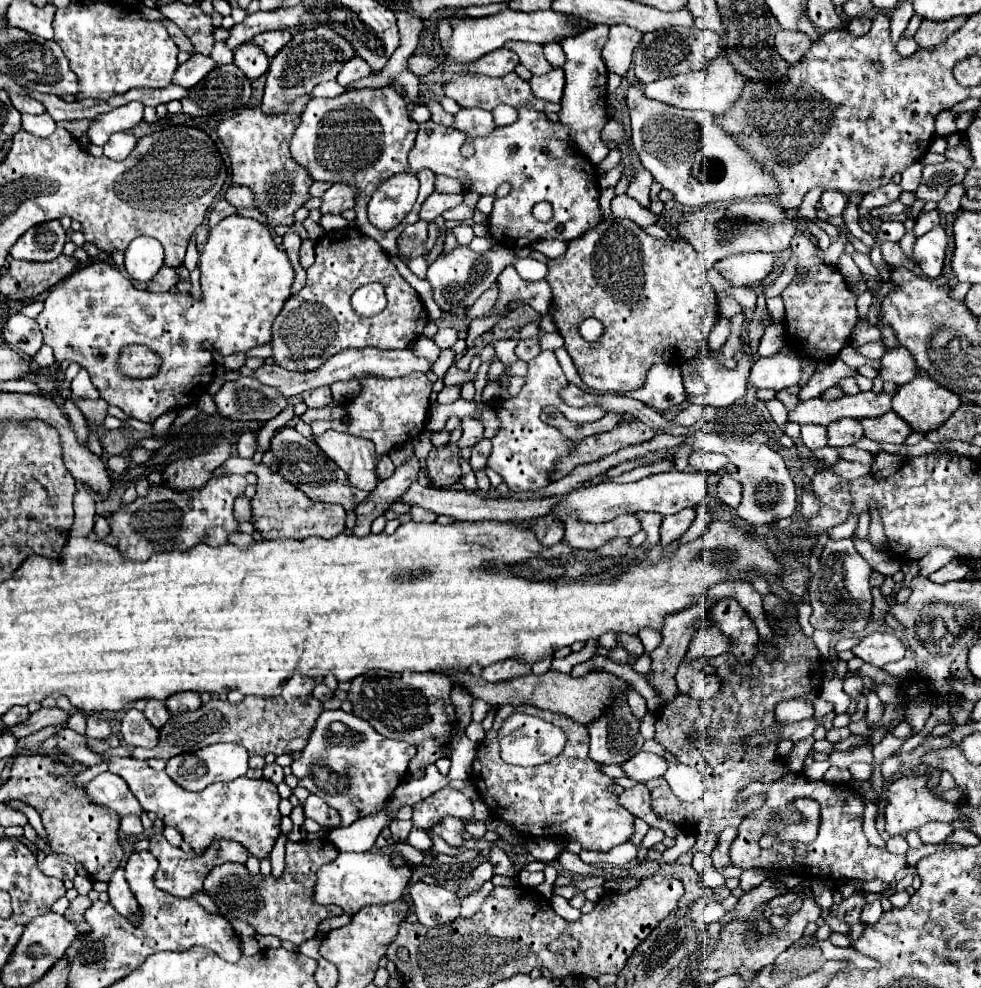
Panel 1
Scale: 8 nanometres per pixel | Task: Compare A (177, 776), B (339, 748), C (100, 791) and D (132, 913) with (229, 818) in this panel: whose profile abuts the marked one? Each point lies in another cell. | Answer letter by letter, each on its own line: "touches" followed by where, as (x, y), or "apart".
A: touches (204, 788)
B: apart
C: touches (128, 787)
D: apart

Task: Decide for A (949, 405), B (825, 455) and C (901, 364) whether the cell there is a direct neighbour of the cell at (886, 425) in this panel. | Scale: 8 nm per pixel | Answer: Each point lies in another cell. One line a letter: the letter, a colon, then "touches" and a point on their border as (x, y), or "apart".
A: touches (902, 419)
B: apart
C: apart

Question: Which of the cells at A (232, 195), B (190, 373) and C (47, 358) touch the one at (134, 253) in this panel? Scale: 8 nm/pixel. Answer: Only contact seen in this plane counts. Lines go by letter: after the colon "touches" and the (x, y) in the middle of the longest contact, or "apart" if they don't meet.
A: apart
B: touches (127, 275)
C: apart

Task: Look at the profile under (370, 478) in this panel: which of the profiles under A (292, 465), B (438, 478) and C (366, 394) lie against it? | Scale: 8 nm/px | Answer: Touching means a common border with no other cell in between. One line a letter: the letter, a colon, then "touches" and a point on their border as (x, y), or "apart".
A: touches (340, 469)
B: apart
C: touches (366, 439)

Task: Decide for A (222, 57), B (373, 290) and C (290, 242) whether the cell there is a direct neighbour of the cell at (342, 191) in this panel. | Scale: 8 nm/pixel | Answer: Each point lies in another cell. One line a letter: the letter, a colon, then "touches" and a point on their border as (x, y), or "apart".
A: apart
B: apart
C: apart

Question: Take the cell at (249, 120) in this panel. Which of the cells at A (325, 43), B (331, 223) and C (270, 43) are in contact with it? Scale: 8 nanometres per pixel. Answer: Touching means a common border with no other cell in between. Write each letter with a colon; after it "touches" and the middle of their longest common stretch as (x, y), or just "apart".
A: touches (286, 108)
B: apart
C: apart

